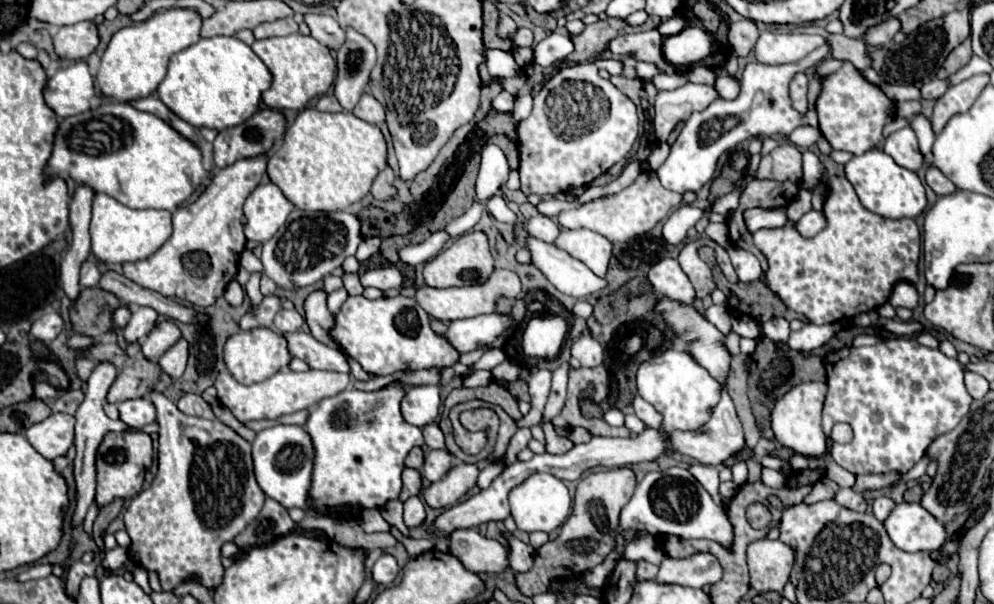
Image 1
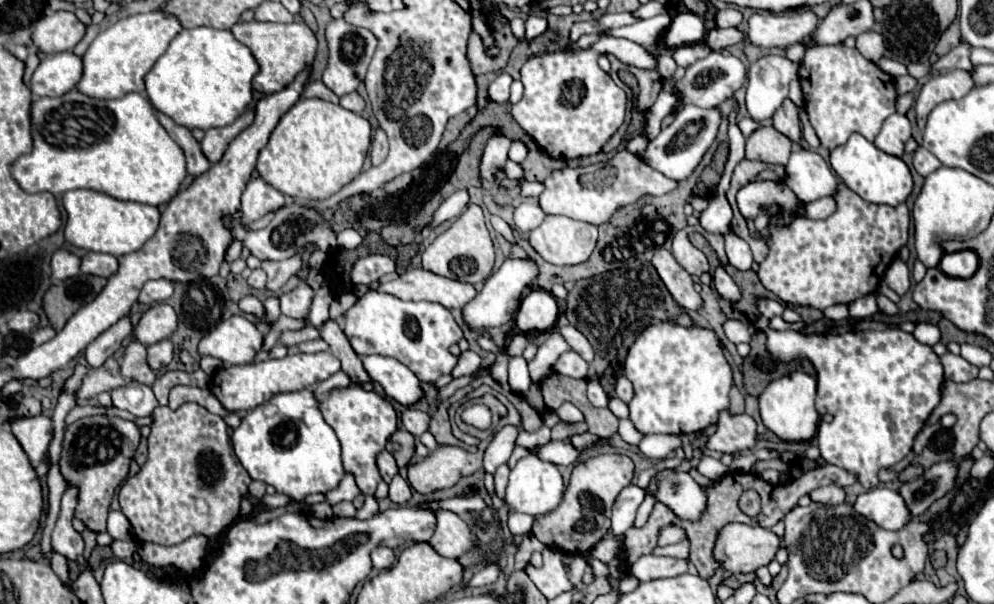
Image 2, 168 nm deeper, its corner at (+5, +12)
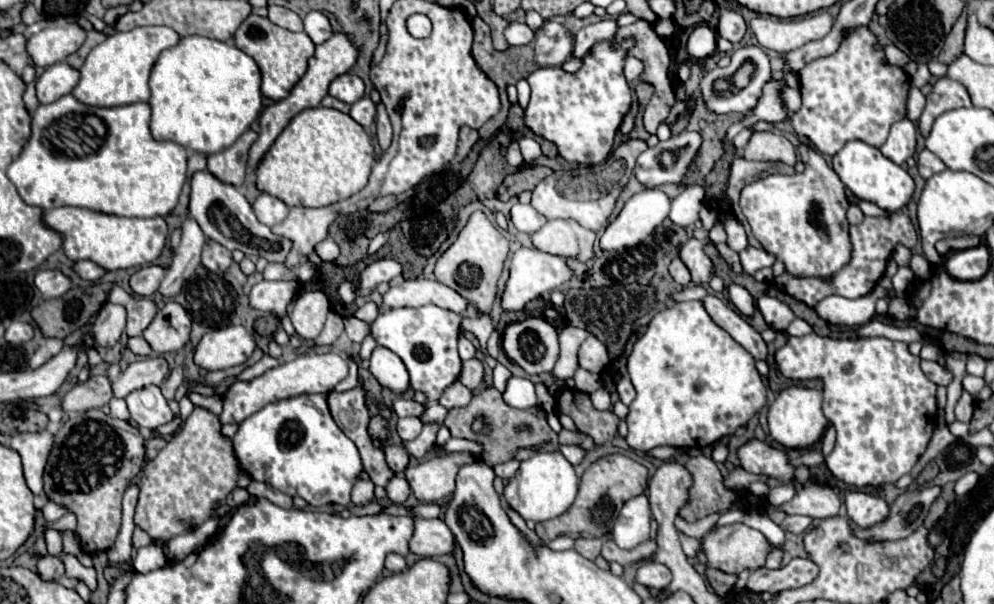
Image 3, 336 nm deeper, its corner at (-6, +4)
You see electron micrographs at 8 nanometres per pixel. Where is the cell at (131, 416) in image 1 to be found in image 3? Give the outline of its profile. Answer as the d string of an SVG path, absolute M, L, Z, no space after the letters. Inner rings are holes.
M146 386L146 388L134 390L132 394L126 396L126 404L130 410L130 418L138 426L144 426L150 430L162 424L168 424L174 418L158 386Z

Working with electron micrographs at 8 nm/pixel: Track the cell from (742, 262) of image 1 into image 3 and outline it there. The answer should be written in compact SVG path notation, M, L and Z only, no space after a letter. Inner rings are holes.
M744 248L740 252L740 262L742 262L742 270L750 276L754 276L760 268L766 268L766 266L772 266L774 264L774 256L770 256L766 250L760 250L760 248Z

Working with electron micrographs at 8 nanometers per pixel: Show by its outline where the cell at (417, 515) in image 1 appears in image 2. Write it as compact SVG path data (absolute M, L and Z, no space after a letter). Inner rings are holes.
M399 474L393 476L393 480L389 482L389 500L395 504L403 504L411 498L411 488L407 484L405 478L401 478Z

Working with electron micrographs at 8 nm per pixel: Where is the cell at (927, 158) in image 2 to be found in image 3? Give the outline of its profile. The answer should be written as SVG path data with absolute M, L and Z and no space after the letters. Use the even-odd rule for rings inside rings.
M922 150L918 156L918 170L920 170L920 176L924 180L928 180L930 176L946 170L946 164L936 154L932 154L930 150Z

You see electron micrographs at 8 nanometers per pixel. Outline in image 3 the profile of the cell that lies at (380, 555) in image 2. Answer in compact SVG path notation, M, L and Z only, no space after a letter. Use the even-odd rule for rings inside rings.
M388 554L386 556L386 570L388 572L402 572L404 568L406 568L404 556L400 556L400 554Z

